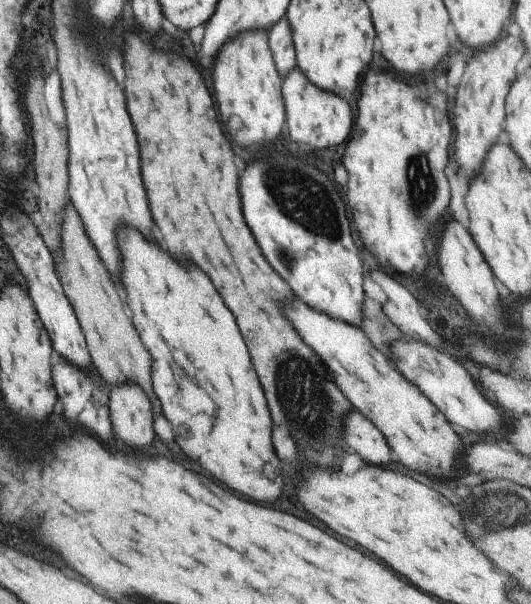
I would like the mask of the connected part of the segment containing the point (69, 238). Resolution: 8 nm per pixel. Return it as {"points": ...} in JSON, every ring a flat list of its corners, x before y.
{"points":[[66,202,62,214,64,216,60,232,60,258,52,254,50,256,62,294,68,299,80,325,91,364,109,388,120,382,134,382,136,386,140,386,140,390,144,390,150,404,158,408,159,402,150,382,150,356,142,348,130,322,130,316,126,314,124,302,120,298,120,294,124,296,124,292,116,290,116,286,110,282,96,250,92,250,88,238,84,238,80,218,72,210,70,202]]}

